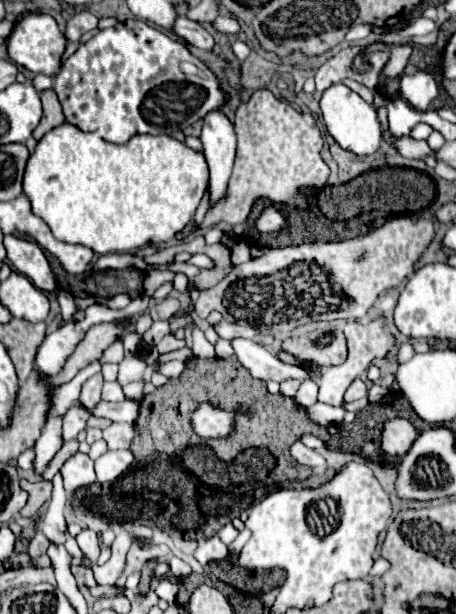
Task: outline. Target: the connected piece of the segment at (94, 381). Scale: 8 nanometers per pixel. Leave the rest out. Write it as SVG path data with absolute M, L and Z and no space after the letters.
M96 373L94 377L90 377L90 379L84 383L84 387L82 387L82 395L80 395L82 405L86 405L86 407L94 407L94 405L100 401L102 383L104 383L102 373Z

